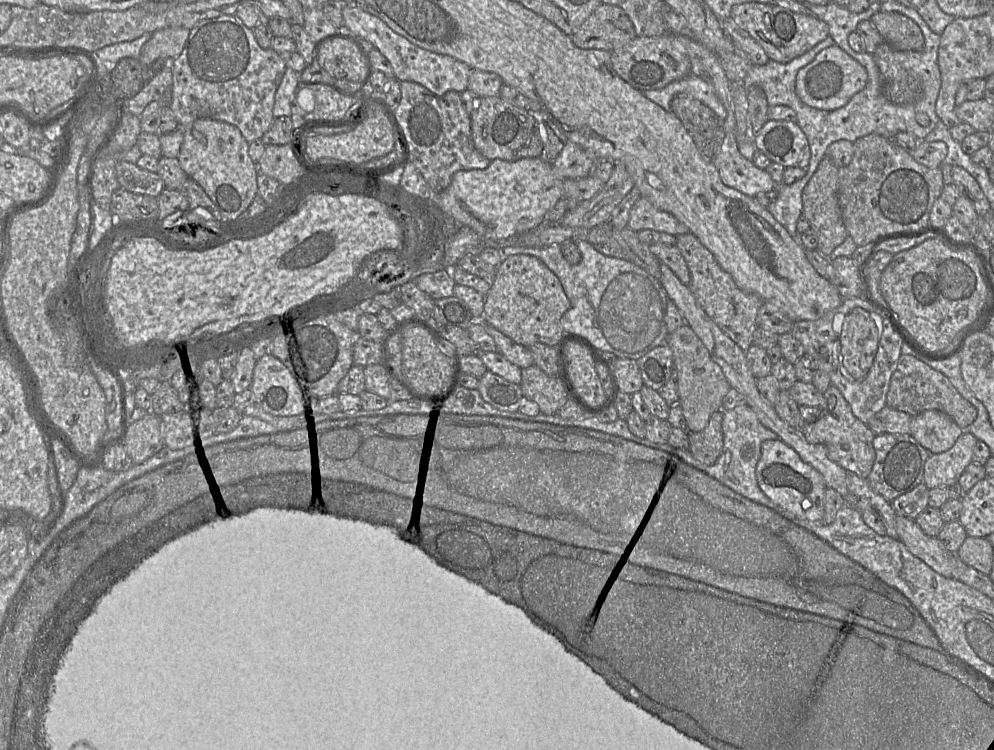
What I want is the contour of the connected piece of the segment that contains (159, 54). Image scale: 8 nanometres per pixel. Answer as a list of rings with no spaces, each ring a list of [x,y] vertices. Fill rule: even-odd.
[[[182,27],[155,31],[141,48],[140,62],[150,67],[157,59],[175,59],[183,51],[189,34],[190,30]]]

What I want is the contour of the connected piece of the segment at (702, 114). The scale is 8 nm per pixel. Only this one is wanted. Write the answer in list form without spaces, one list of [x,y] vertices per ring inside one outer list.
[[[685,92],[677,93],[670,106],[670,111],[681,121],[701,155],[713,161],[726,134],[724,121],[707,105]]]

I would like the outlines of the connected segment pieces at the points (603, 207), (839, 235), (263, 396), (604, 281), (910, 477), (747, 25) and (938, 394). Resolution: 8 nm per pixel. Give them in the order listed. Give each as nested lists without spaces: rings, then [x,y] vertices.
[[[615,162],[612,175],[602,189],[591,199],[569,210],[558,224],[572,228],[591,229],[607,223],[612,211],[634,186],[634,180],[626,166],[621,162]]]
[[[824,157],[815,173],[802,191],[803,215],[818,237],[816,250],[825,257],[829,257],[836,247],[847,238],[848,233],[844,226],[838,202],[838,168]]]
[[[268,353],[257,360],[252,384],[255,403],[275,416],[295,416],[303,413],[304,390],[290,370]]]
[[[587,240],[577,241],[576,245],[582,256],[577,265],[571,265],[565,260],[561,244],[547,247],[503,247],[500,248],[499,260],[503,262],[509,256],[518,254],[531,255],[541,260],[559,278],[570,301],[570,308],[561,319],[564,332],[586,337],[601,351],[613,353],[621,359],[637,361],[655,347],[666,343],[669,335],[666,313],[670,299],[660,281],[631,261],[600,253]]]
[[[883,433],[875,435],[873,440],[875,461],[867,478],[870,487],[885,500],[895,498],[923,483],[924,465],[931,454],[910,434]]]
[[[747,2],[734,5],[731,17],[763,48],[769,59],[780,63],[803,55],[829,35],[828,25],[816,16],[796,13],[775,3]]]
[[[916,355],[900,356],[891,376],[886,405],[911,416],[926,410],[938,410],[949,415],[961,429],[972,424],[977,417],[977,409],[957,391],[950,380]]]

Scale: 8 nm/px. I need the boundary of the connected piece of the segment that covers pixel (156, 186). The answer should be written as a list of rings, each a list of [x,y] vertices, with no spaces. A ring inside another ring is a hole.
[[[122,160],[117,163],[115,171],[120,187],[135,194],[158,197],[165,189],[157,172],[139,168],[135,163]]]

